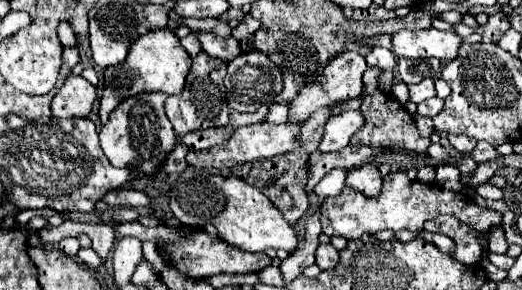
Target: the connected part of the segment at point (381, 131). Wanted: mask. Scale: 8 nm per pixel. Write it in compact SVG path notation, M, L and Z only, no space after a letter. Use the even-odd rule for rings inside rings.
M367 67L365 75L363 75L363 83L365 83L365 99L361 103L361 111L365 117L365 125L351 137L351 145L369 145L369 147L403 147L409 151L419 151L419 147L423 147L423 153L427 153L429 147L429 139L423 139L415 127L413 117L407 113L407 109L391 95L391 93L383 93L377 89L377 73L381 69L379 67Z

